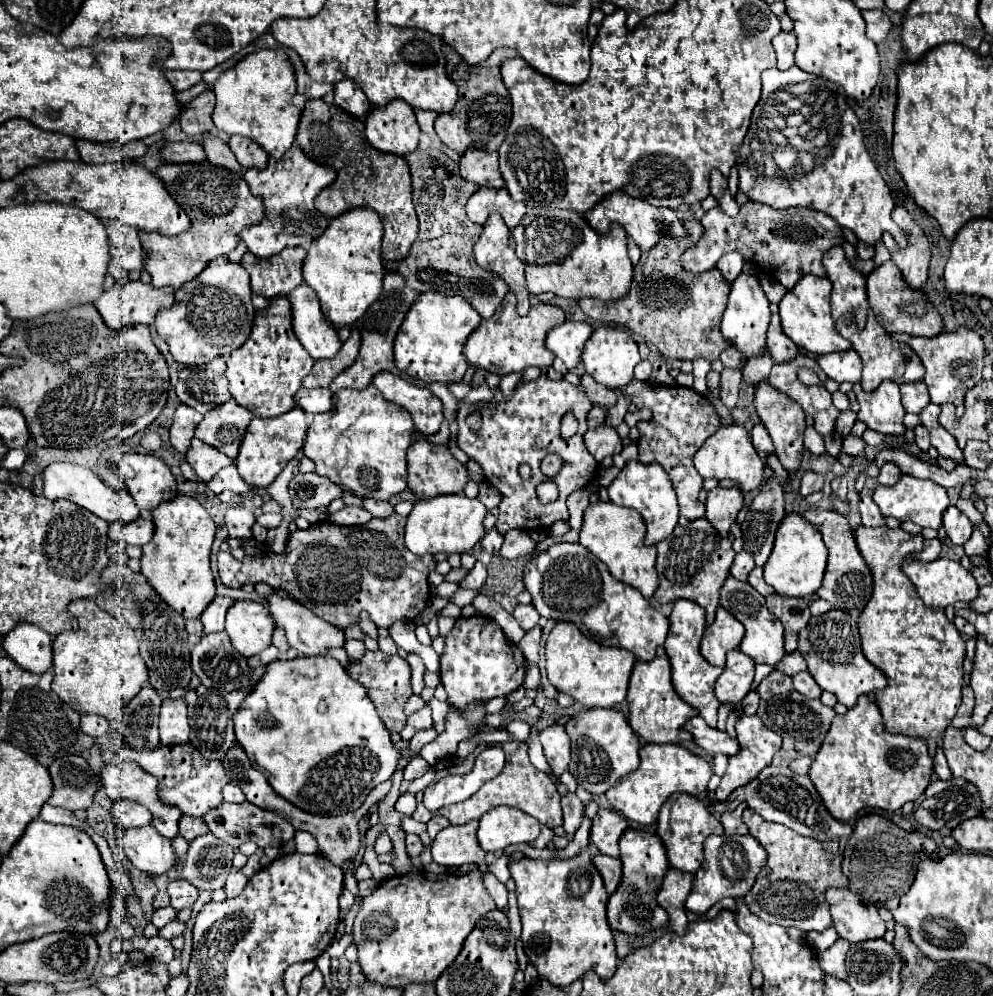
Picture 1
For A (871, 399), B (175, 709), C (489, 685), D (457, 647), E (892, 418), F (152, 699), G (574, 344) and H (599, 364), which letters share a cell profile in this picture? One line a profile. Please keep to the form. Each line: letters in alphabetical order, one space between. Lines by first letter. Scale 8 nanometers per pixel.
A E
B
C D
F
G
H

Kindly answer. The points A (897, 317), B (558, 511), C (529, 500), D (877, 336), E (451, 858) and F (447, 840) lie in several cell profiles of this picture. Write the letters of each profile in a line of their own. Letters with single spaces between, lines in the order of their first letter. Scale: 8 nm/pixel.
A
B C
D
E F

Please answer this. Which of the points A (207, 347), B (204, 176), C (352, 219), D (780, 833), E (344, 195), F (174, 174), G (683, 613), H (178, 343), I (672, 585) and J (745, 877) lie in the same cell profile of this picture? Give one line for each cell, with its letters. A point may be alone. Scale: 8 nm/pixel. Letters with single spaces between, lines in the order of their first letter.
A H
B F
C
D
E
G
I
J

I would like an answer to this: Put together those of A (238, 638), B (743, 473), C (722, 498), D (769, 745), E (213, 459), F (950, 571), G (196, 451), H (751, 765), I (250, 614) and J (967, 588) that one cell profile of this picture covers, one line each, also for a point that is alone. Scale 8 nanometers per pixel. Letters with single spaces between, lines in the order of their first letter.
A I
B
C
D H
E G
F J

